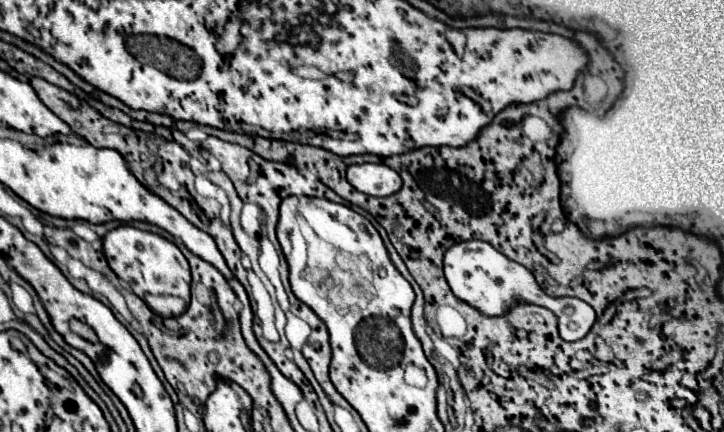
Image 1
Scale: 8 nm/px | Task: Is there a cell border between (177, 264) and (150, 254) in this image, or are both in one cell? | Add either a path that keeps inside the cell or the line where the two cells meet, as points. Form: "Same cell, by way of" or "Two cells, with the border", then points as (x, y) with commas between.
Same cell, by way of (161, 266)

